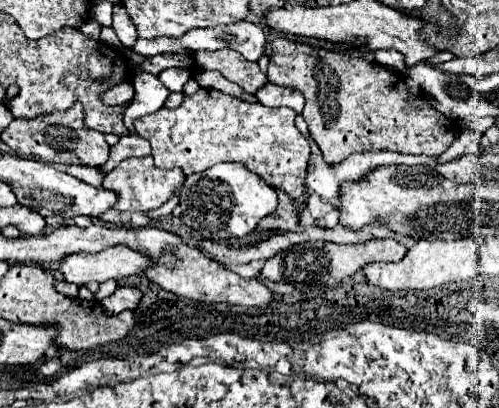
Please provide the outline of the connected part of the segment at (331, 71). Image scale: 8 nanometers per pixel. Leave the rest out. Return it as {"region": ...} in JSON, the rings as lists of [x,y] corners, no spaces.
{"region":[[[278,37],[270,43],[270,63],[268,63],[268,73],[266,73],[268,81],[274,83],[274,85],[280,85],[280,87],[290,87],[290,89],[298,89],[304,99],[306,99],[306,105],[304,105],[304,111],[302,111],[302,117],[304,121],[308,123],[308,129],[310,129],[310,135],[312,139],[318,143],[322,155],[324,155],[324,161],[326,163],[340,163],[344,161],[348,155],[352,153],[360,153],[360,151],[398,151],[398,153],[412,153],[412,155],[442,155],[450,145],[452,141],[456,139],[456,131],[458,131],[458,123],[444,117],[442,113],[438,113],[436,109],[432,109],[428,103],[416,99],[416,97],[410,97],[406,93],[406,87],[404,85],[404,77],[402,73],[398,71],[390,71],[374,61],[368,61],[364,57],[352,57],[352,55],[346,55],[346,53],[332,53],[332,51],[326,51],[326,49],[316,49],[316,47],[308,47],[308,45],[302,45],[302,43],[296,43],[296,41],[290,41],[290,39],[284,39],[284,37]]]}

